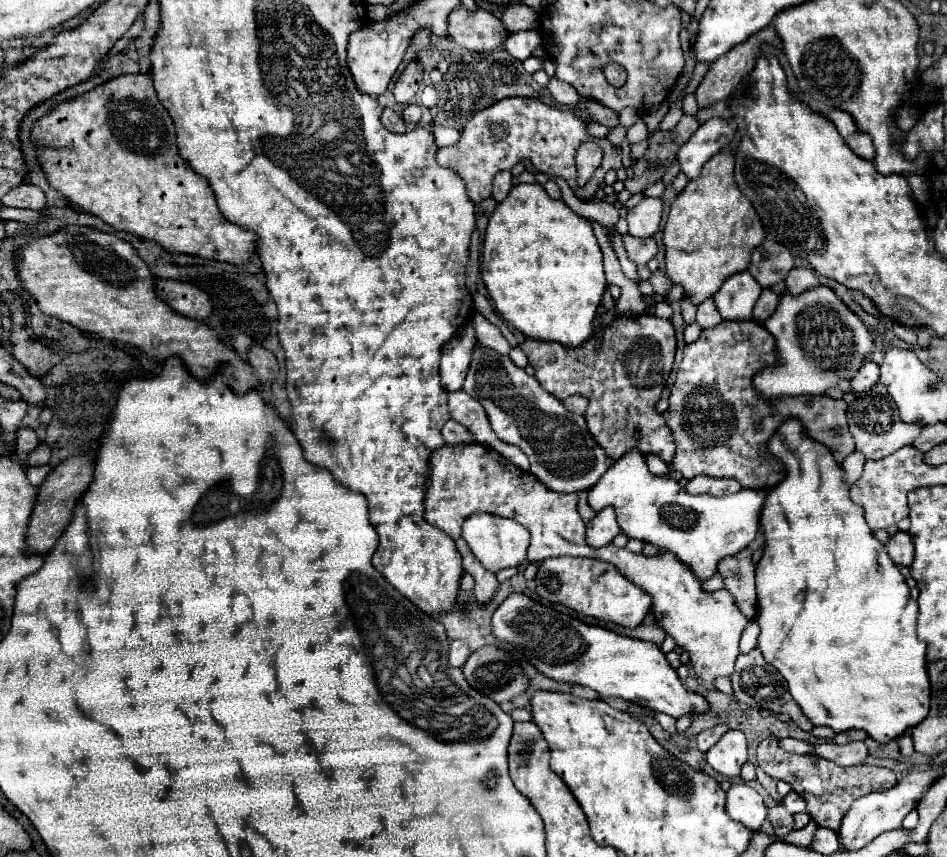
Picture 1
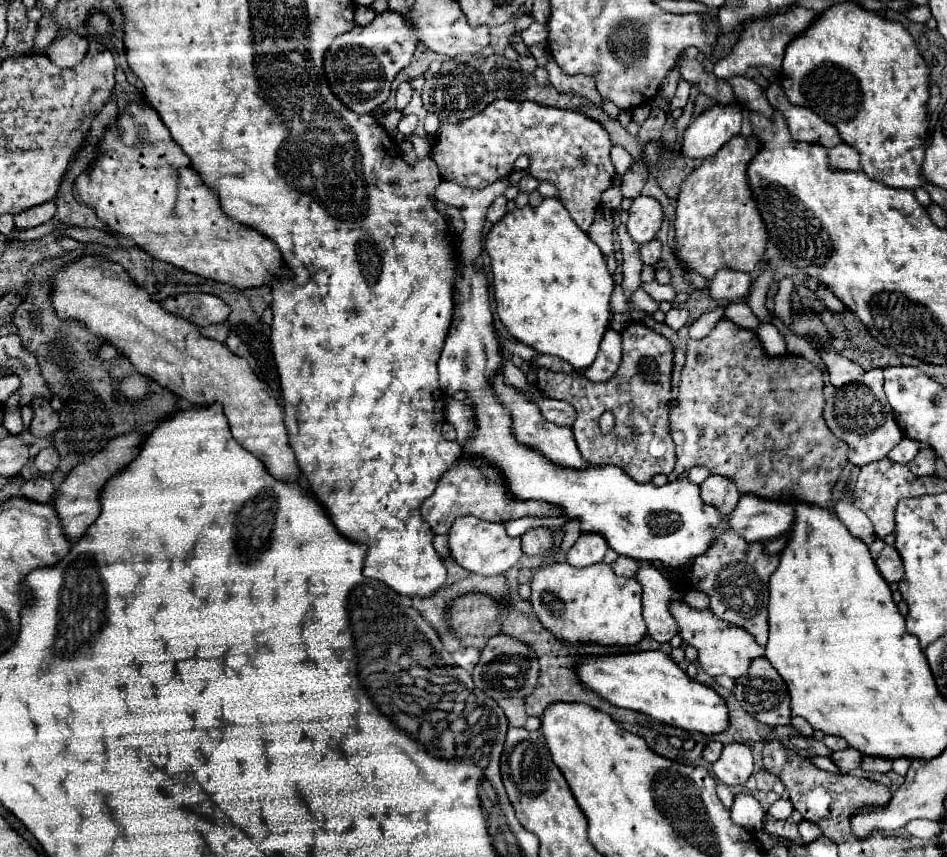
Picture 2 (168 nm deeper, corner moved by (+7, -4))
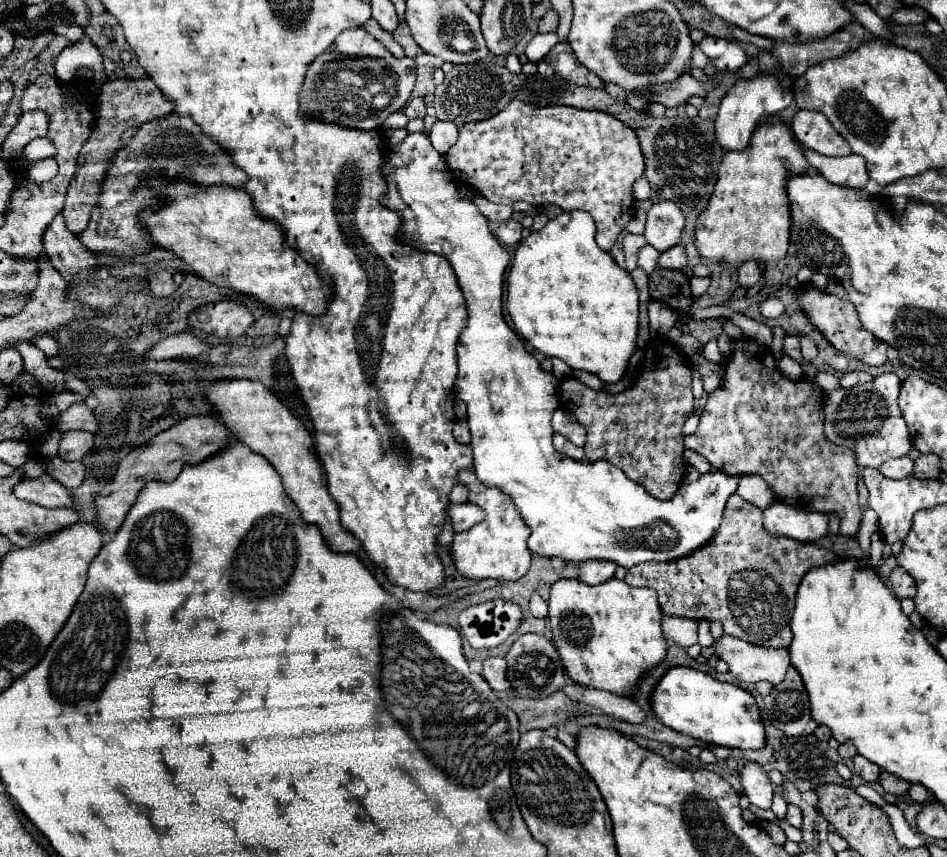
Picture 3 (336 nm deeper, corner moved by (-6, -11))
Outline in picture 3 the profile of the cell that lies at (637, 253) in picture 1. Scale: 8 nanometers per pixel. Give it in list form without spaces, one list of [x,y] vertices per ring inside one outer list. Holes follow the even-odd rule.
[[[678,244],[678,246],[662,252],[658,264],[660,264],[662,268],[670,268],[670,270],[682,270],[682,268],[686,268],[686,266],[688,266],[688,256],[686,256],[684,246]]]

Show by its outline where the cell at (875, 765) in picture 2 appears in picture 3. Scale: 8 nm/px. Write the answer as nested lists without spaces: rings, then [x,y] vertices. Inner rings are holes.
[[[882,772],[882,774],[880,774],[880,786],[882,786],[888,794],[900,798],[900,796],[904,796],[904,794],[910,790],[912,784],[906,782],[906,780],[902,780],[902,778],[898,778],[898,776],[894,776],[894,774]]]

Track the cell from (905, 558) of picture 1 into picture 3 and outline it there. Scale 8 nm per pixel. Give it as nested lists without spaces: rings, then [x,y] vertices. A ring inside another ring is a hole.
[[[896,566],[890,574],[890,588],[894,592],[894,596],[898,600],[904,600],[904,598],[914,598],[916,596],[916,582],[914,578],[900,566]]]

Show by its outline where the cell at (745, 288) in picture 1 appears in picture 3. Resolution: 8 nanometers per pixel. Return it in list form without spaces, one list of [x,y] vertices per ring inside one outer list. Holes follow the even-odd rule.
[[[744,262],[738,270],[738,284],[740,286],[754,286],[762,278],[762,270],[758,268],[756,262]]]

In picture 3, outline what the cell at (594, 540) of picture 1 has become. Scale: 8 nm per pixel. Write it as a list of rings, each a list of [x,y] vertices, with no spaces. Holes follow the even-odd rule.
[[[606,560],[582,562],[580,570],[578,570],[578,580],[588,586],[598,586],[598,584],[610,580],[614,576],[614,570],[616,570],[614,562],[606,562]]]

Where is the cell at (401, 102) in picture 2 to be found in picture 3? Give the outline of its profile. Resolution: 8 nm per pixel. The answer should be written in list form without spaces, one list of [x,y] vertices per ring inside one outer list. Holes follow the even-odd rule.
[[[412,98],[408,102],[408,106],[404,108],[404,114],[408,118],[424,118],[426,116],[426,104],[424,104],[424,100],[422,98]]]

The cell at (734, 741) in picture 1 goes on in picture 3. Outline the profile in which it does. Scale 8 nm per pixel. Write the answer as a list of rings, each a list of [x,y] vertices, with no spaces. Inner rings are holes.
[[[750,762],[742,770],[740,780],[742,780],[742,788],[744,788],[744,794],[748,796],[750,804],[760,806],[762,810],[770,810],[774,788],[772,788],[772,782],[770,782],[768,774],[764,772],[764,768],[756,762]]]

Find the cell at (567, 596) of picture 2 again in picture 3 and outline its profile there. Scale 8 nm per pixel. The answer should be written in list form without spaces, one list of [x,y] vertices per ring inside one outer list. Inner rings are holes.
[[[616,578],[600,586],[558,580],[550,590],[548,620],[568,678],[574,684],[606,690],[620,698],[632,698],[638,692],[638,680],[662,664],[668,652],[654,590],[634,588]]]

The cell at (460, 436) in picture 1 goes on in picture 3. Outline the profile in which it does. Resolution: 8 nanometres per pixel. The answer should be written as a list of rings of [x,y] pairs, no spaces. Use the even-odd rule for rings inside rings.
[[[458,420],[458,422],[456,422],[456,426],[454,426],[454,438],[456,438],[460,444],[470,444],[470,430],[468,430],[466,420]]]

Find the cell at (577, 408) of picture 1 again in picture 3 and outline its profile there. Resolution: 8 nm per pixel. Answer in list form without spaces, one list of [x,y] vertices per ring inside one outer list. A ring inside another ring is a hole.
[[[560,408],[554,412],[552,426],[554,426],[554,432],[568,438],[572,444],[576,444],[576,446],[586,444],[586,428],[578,420],[574,420],[574,416],[570,416],[566,410]]]

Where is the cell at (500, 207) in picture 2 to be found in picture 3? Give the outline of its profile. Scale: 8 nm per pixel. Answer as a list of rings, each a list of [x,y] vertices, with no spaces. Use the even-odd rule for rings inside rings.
[[[506,220],[500,224],[496,236],[506,246],[518,246],[518,242],[522,240],[522,224],[516,220]]]

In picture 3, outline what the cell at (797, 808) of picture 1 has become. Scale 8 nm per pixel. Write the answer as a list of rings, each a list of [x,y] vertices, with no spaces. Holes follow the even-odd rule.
[[[788,804],[788,814],[786,814],[786,822],[794,828],[802,826],[802,810],[796,804]]]

